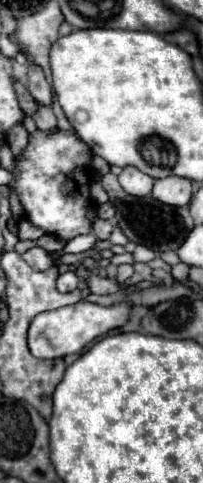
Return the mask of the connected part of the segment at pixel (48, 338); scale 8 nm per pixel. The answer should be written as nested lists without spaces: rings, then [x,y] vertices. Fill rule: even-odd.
[[[88,301],[38,313],[28,329],[28,349],[36,359],[56,359],[70,353],[80,353],[94,339],[106,335],[116,327],[122,327],[128,321],[128,315],[130,315],[130,303],[102,307]]]

